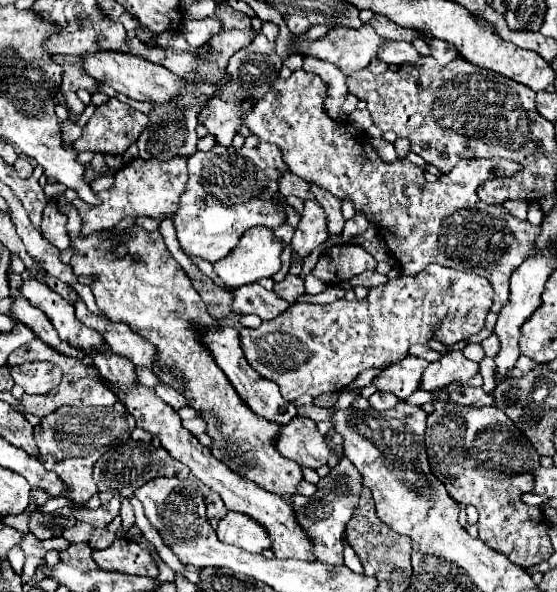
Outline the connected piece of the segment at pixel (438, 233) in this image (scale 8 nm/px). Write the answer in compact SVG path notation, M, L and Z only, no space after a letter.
M300 69L294 71L288 79L278 77L278 81L270 87L270 93L262 101L258 101L258 105L254 105L250 113L246 113L244 125L262 141L270 141L278 145L284 161L288 163L294 175L310 183L318 183L320 187L334 193L338 199L352 201L356 213L364 213L372 217L378 229L382 229L382 239L386 247L392 251L392 255L396 257L396 261L400 263L404 275L416 275L430 263L452 267L456 271L478 273L490 281L494 289L492 311L498 313L498 309L506 305L506 297L510 295L510 287L508 287L510 275L514 273L514 269L518 269L518 265L522 265L526 253L530 253L530 245L534 245L534 237L538 235L538 225L516 219L504 207L492 207L482 203L476 195L476 189L486 179L516 175L522 169L522 165L502 157L462 159L450 173L442 175L442 179L428 183L424 179L422 167L412 165L408 159L396 159L392 163L382 161L380 155L370 145L370 139L364 131L360 133L352 123L342 125L326 117L326 113L322 113L320 109L320 103L324 99L326 99L324 81L318 75Z

